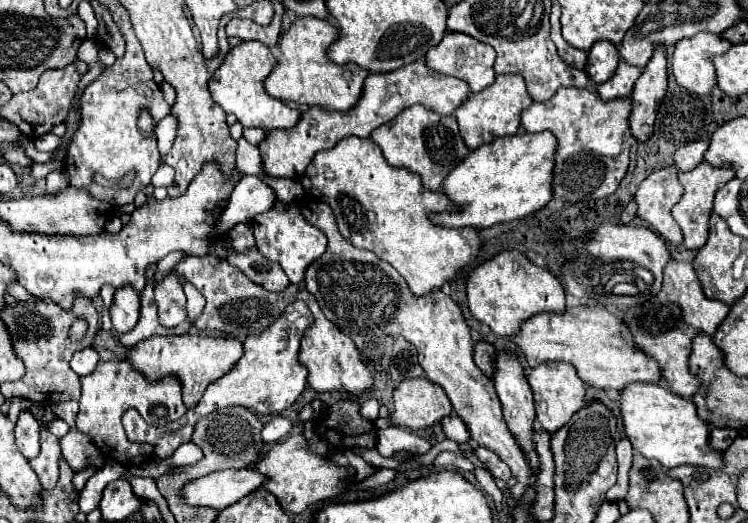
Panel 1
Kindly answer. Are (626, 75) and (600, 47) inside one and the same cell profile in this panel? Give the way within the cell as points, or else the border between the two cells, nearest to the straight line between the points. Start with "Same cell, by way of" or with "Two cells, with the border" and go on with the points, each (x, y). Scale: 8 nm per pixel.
Two cells, with the border (593, 85), (603, 84), (603, 82), (606, 82), (608, 79), (611, 79), (615, 75), (616, 69), (619, 67), (620, 59)

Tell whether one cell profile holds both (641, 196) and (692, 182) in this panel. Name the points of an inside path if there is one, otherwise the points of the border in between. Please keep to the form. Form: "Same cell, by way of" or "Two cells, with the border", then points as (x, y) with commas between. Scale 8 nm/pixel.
Two cells, with the border (678, 173), (678, 179), (683, 185), (684, 194), (681, 196), (678, 204), (673, 206), (672, 215), (675, 222), (681, 227), (683, 235), (682, 245)

